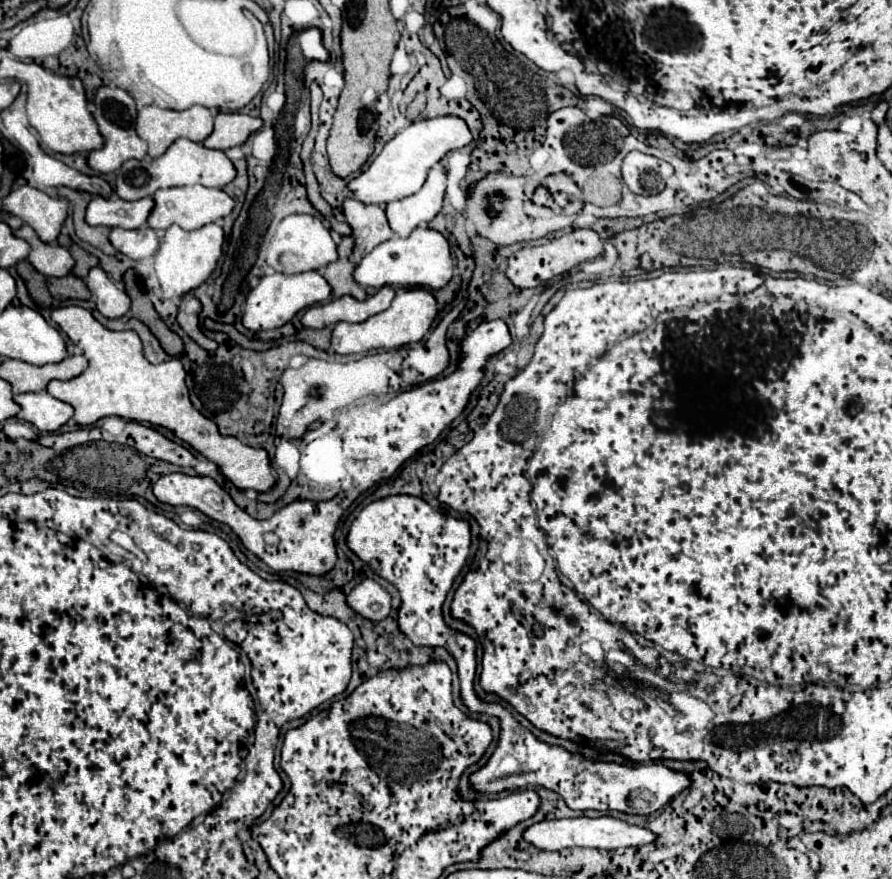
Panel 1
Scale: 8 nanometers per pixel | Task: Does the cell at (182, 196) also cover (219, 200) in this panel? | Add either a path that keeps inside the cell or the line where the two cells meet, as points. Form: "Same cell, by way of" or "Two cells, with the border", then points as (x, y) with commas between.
Same cell, by way of (200, 199)

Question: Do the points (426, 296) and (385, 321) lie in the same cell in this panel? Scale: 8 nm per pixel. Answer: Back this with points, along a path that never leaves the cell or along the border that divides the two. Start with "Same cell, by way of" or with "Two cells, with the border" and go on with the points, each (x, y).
Same cell, by way of (395, 311)

